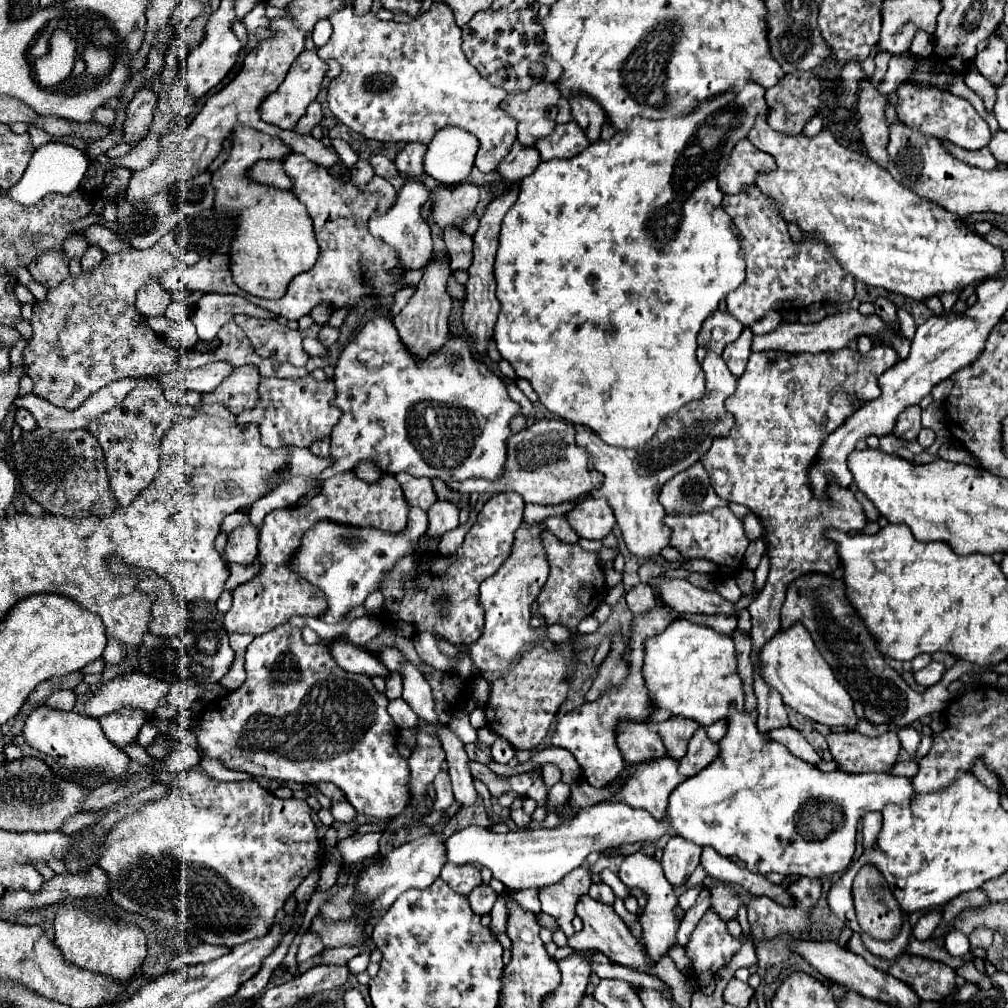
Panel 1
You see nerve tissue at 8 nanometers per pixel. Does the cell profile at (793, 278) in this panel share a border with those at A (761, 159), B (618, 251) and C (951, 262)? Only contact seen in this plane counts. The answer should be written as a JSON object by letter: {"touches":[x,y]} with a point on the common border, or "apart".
{"A":{"touches":[740,190]},"B":{"touches":[739,245]},"C":{"touches":[832,254]}}

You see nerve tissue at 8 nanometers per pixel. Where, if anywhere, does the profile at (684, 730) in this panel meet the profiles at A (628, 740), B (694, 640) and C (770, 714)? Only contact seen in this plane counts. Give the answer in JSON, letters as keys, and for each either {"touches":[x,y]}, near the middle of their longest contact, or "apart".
{"A":{"touches":[662,740]},"B":{"touches":[688,718]},"C":"apart"}

